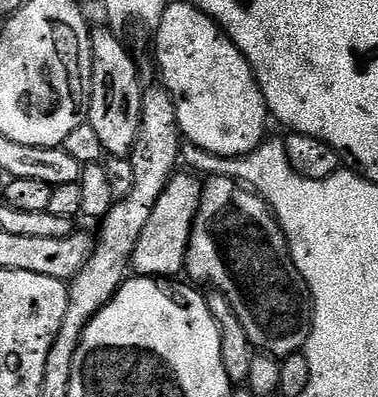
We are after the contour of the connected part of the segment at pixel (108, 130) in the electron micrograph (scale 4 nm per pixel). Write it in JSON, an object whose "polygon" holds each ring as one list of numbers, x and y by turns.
{"polygon":[[106,28,93,29,92,32,92,94,88,122,96,129,107,157,129,157,140,134,144,83,137,62,118,37,121,35]]}

